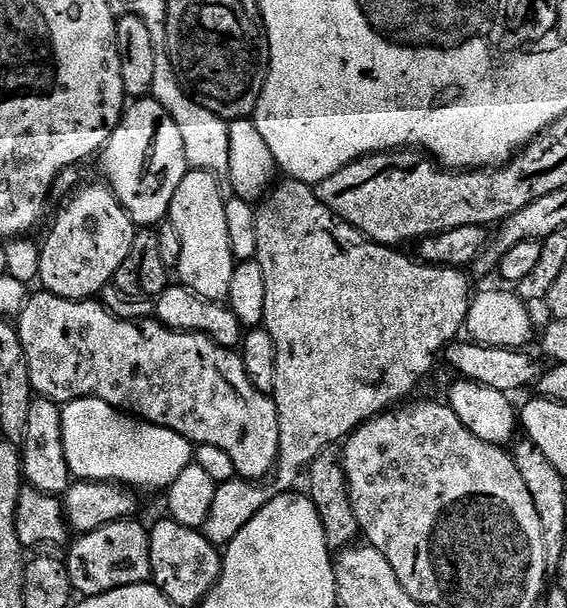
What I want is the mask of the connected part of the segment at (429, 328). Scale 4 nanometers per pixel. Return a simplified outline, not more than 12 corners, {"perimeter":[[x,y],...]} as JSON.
{"perimeter":[[286,178],[257,207],[273,487],[217,484],[219,549],[462,334],[470,276]]}

